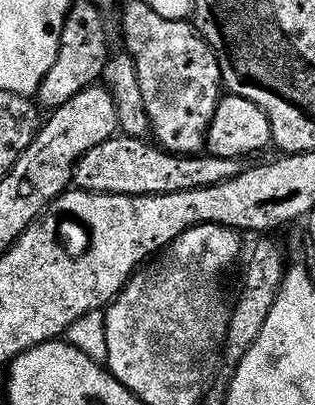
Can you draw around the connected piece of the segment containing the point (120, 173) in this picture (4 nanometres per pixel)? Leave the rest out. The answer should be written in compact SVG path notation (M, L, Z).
M113 137L100 147L94 147L76 164L72 181L81 192L152 196L156 191L192 187L192 183L206 179L206 175L196 173L200 167L180 167L178 157L154 145L140 152L138 158L128 157L124 160L124 145L119 139Z

